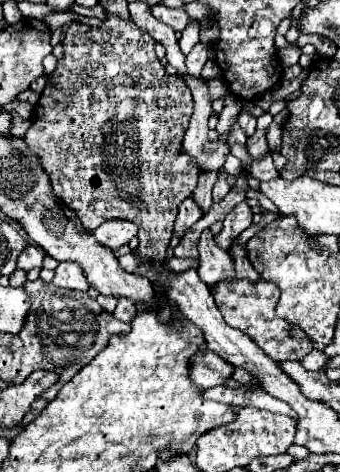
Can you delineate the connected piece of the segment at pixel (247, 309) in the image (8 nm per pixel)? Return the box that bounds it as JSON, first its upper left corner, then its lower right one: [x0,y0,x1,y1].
[212,281,312,361]

